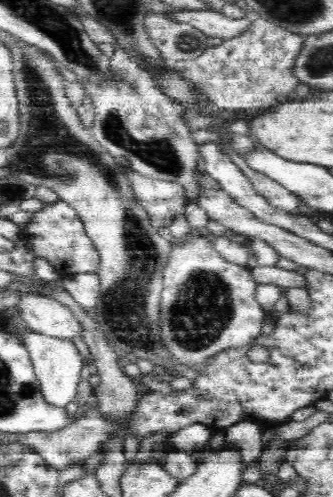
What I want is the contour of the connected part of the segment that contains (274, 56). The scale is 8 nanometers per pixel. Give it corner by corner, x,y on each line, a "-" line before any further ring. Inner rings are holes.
255,16
252,24
239,36
231,40
223,41
221,46
207,48
199,58
187,62
173,63
173,70
183,74
187,82
193,82
195,88
206,97
215,109
235,117
252,115
261,112
263,108
269,108
273,104
281,104
277,101
278,95
294,94
299,84
295,75
296,59
301,53
305,43
305,37
288,32
280,25
272,24
261,16

